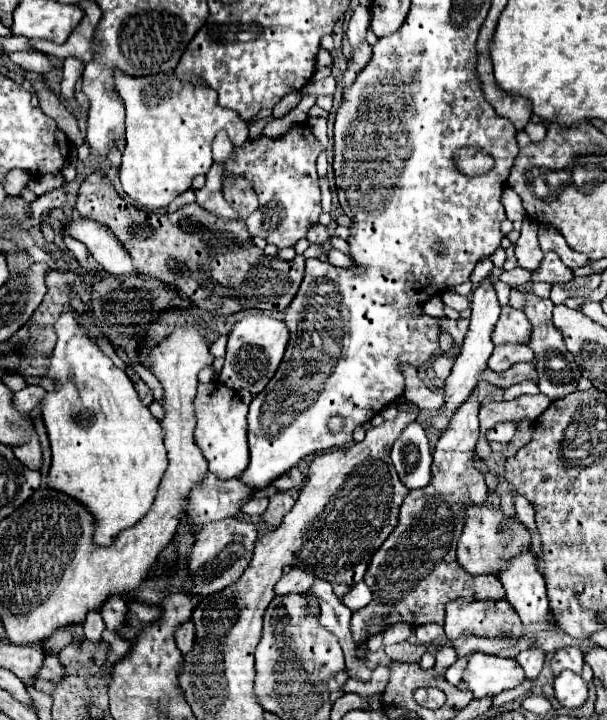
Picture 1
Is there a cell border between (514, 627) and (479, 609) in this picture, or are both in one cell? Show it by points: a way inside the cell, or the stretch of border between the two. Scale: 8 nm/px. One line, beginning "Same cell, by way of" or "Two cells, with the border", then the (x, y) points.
Same cell, by way of (517, 625), (490, 611)

